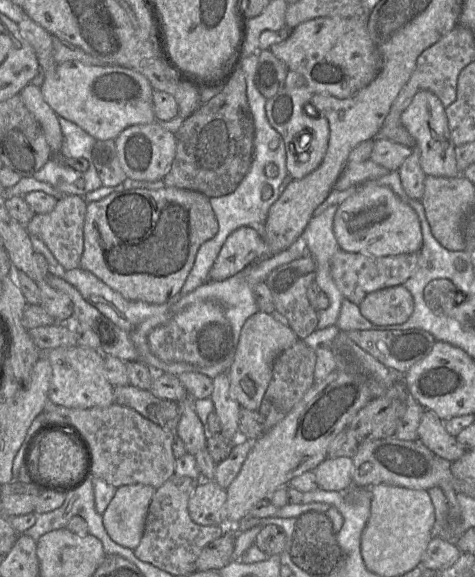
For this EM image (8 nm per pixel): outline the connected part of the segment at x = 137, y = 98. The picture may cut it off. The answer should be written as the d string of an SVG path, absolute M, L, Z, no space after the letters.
M66 61L57 64L54 73L44 77L40 88L44 100L58 116L77 124L96 140L115 140L129 126L157 121L150 82L130 68Z

